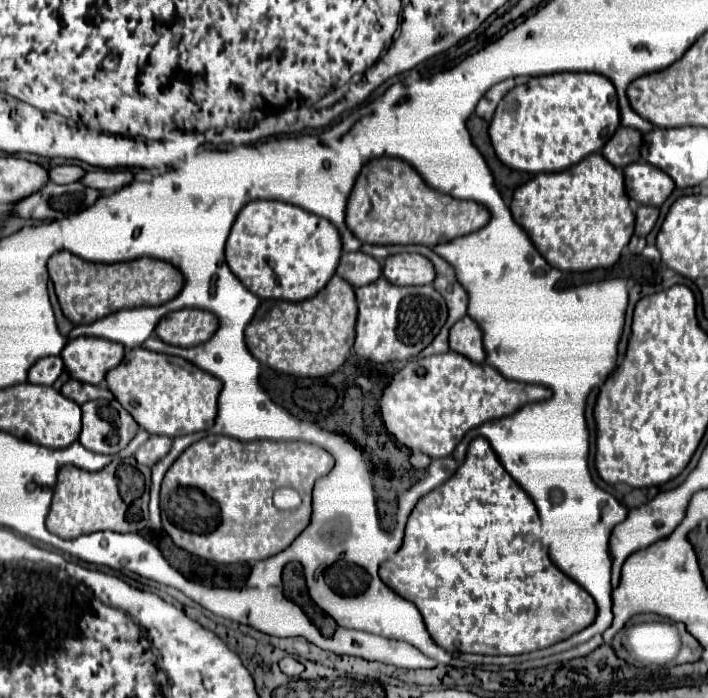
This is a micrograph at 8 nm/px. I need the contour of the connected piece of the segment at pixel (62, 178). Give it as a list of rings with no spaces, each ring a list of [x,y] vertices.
[[[65,164],[65,166],[57,166],[49,170],[49,180],[53,180],[55,184],[71,184],[71,182],[79,182],[85,176],[85,170],[81,166],[73,166],[73,164]]]

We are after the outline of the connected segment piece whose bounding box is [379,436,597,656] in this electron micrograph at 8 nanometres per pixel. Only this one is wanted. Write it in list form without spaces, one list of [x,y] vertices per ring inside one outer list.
[[[481,436],[471,442],[467,458],[457,472],[413,508],[403,548],[381,564],[379,576],[389,588],[419,608],[431,638],[449,652],[491,656],[535,652],[591,626],[597,616],[597,604],[591,594],[551,562],[541,542],[539,512],[533,500],[505,472],[491,444]]]

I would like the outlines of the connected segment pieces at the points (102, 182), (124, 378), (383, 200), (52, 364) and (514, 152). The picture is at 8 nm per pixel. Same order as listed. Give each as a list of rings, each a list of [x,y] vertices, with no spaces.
[[[95,170],[89,172],[81,182],[91,184],[93,188],[103,188],[103,190],[119,190],[127,184],[133,182],[133,174],[129,170],[121,170],[121,172],[113,172],[113,170]]]
[[[133,348],[125,352],[125,358],[117,368],[107,372],[105,382],[121,406],[129,410],[137,424],[149,434],[165,434],[175,438],[209,430],[215,424],[221,380],[213,378],[209,372],[203,372],[185,358]]]
[[[375,158],[363,166],[355,182],[345,220],[351,232],[367,244],[437,246],[481,230],[491,220],[491,212],[483,204],[457,200],[433,190],[401,158]]]
[[[47,356],[47,358],[41,358],[37,364],[31,366],[29,382],[51,386],[61,376],[61,372],[63,372],[61,356]]]
[[[561,72],[537,76],[531,78],[527,84],[513,88],[505,96],[505,100],[501,100],[501,104],[497,106],[497,112],[489,126],[489,136],[499,160],[505,166],[531,174],[559,172],[577,164],[587,154],[601,150],[609,140],[609,136],[613,136],[613,132],[619,128],[619,124],[621,116],[617,92],[607,76],[601,76],[597,72]]]

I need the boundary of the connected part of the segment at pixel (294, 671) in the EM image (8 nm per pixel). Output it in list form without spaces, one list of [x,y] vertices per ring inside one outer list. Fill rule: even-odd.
[[[287,656],[287,658],[283,658],[279,662],[279,668],[281,672],[285,672],[287,676],[291,676],[291,678],[297,678],[305,668],[303,668],[303,664],[301,662],[297,662],[297,659],[291,658],[291,656]]]

